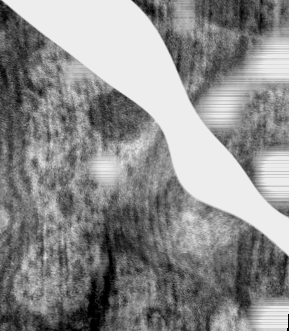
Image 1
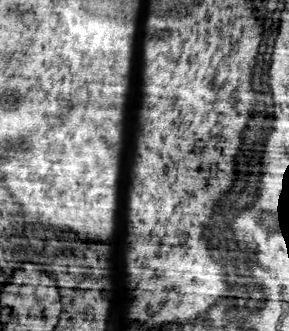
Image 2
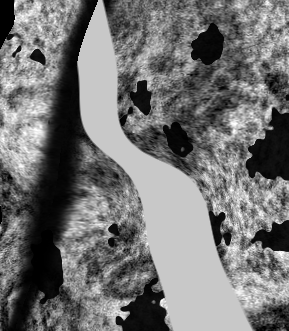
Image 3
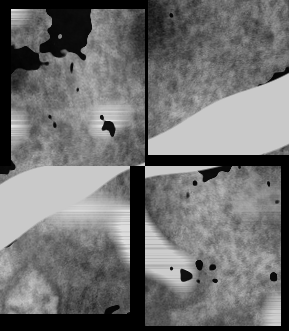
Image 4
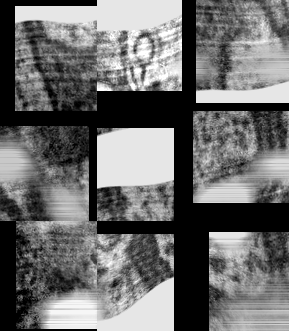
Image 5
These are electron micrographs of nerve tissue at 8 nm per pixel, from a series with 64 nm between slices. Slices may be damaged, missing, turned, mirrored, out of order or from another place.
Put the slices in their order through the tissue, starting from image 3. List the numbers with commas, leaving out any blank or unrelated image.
3, 4, 2, 1, 5

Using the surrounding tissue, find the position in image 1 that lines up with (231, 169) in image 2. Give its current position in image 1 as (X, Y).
(11, 160)

